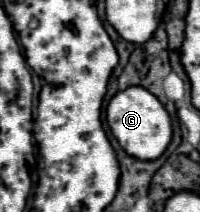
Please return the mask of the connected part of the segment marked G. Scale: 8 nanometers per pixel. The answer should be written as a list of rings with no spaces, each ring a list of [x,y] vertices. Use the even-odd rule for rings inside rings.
[[[129,86],[123,92],[117,92],[107,106],[107,124],[113,136],[119,140],[121,148],[137,160],[157,160],[171,142],[171,118],[163,104],[145,88]]]

